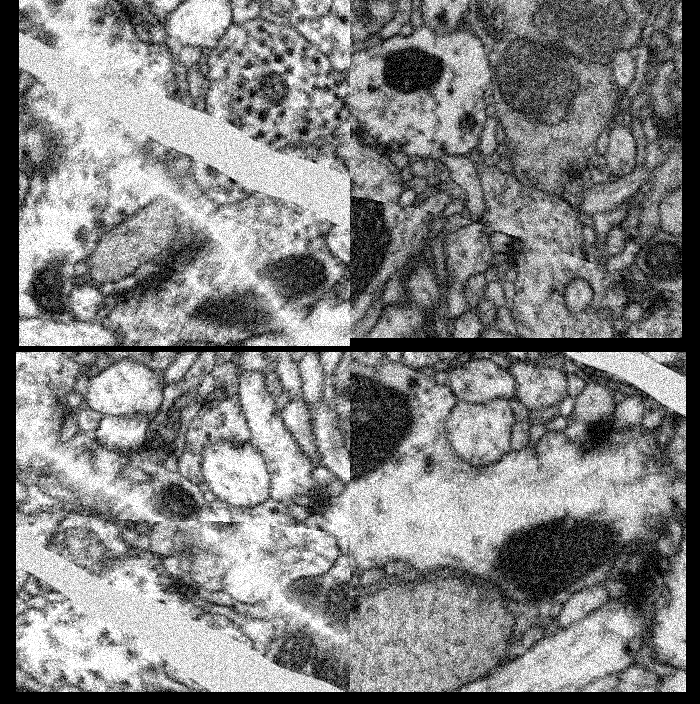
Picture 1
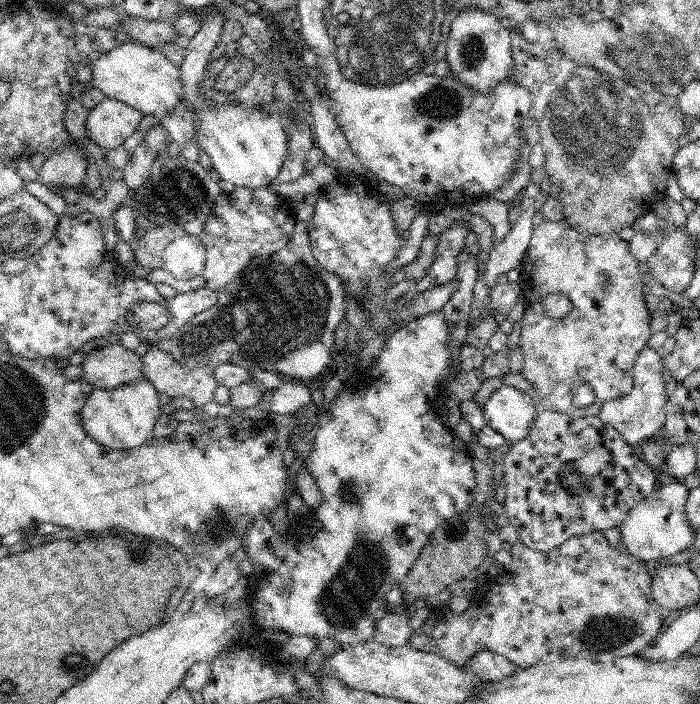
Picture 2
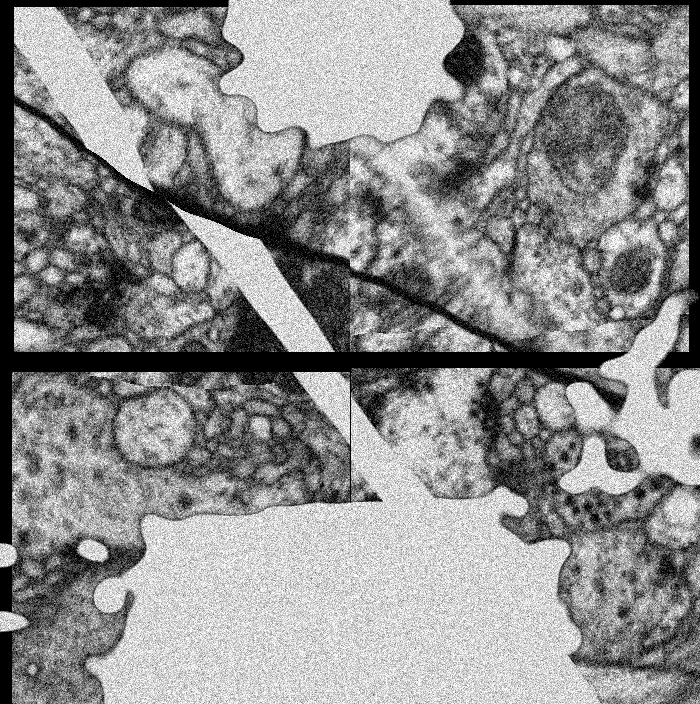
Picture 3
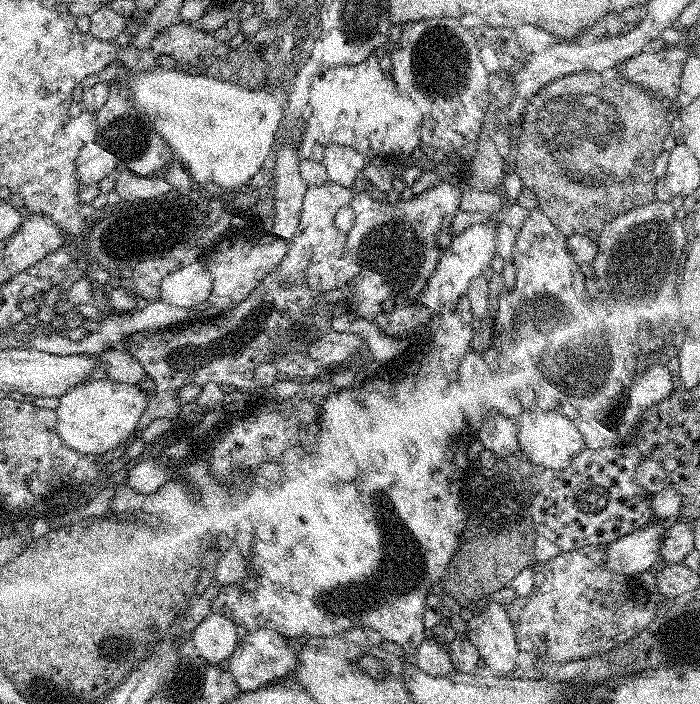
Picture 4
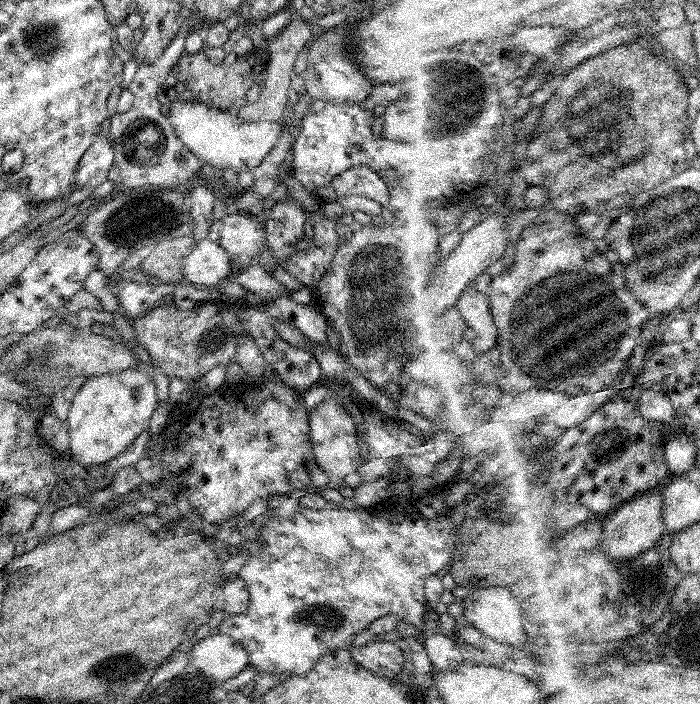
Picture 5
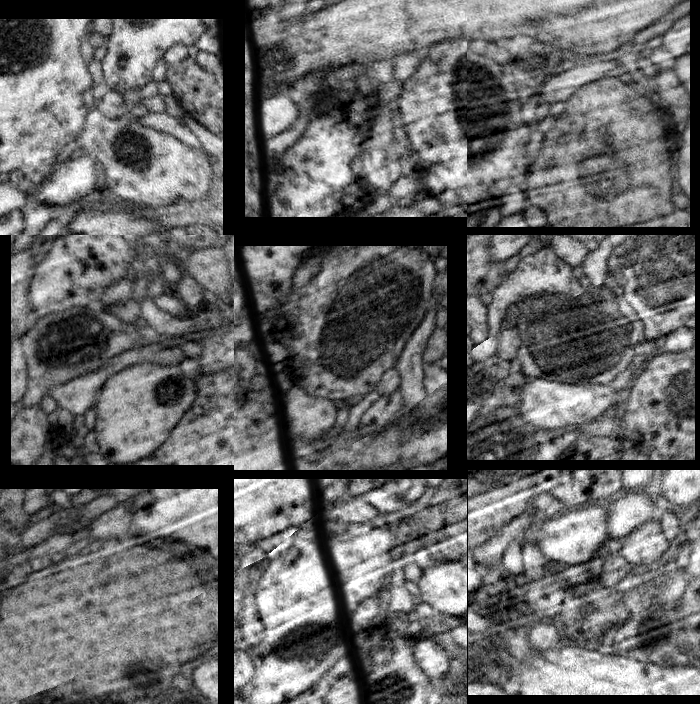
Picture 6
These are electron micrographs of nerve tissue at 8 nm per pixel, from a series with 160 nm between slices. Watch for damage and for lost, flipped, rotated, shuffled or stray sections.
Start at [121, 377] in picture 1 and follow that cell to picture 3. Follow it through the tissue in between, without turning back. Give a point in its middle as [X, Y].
[258, 139]

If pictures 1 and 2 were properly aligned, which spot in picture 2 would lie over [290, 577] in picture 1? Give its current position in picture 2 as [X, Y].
[242, 261]

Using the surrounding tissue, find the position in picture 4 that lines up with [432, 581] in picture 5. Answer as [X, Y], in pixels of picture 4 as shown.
[431, 589]

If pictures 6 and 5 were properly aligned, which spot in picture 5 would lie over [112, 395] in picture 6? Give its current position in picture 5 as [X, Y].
[82, 398]

